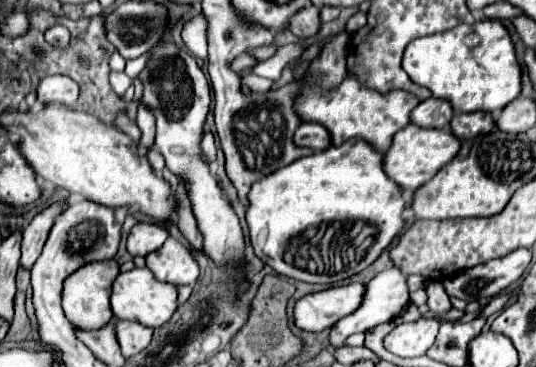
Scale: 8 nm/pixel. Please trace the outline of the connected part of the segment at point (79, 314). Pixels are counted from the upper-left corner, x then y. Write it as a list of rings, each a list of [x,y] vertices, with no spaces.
[[[106,259],[106,261],[92,261],[76,269],[70,279],[64,279],[62,283],[62,309],[64,315],[70,315],[70,323],[74,327],[102,327],[102,323],[108,323],[112,319],[112,309],[110,309],[110,293],[112,293],[112,283],[120,275],[120,265],[116,259]]]

